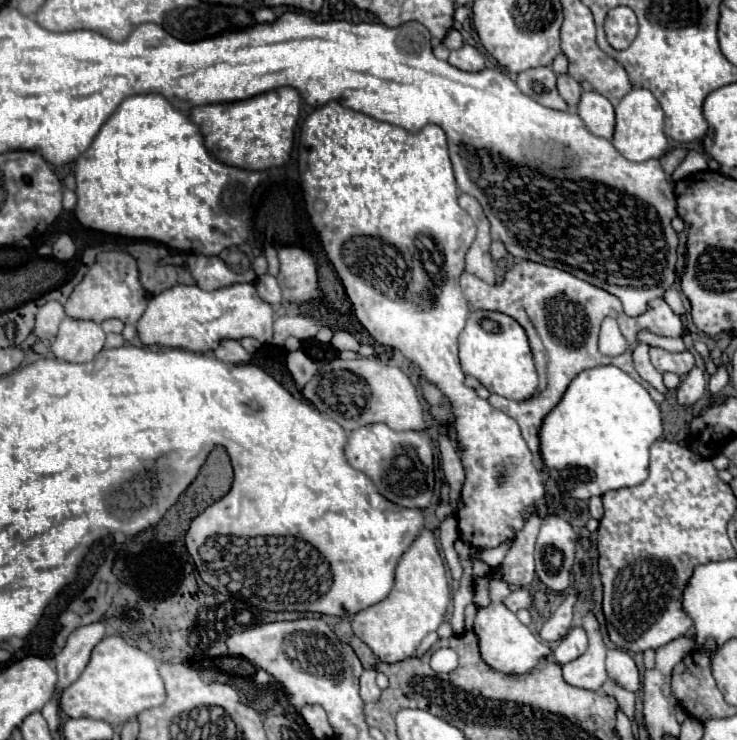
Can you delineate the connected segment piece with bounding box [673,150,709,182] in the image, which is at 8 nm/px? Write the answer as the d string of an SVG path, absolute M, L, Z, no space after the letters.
M691 150L685 160L675 168L673 172L673 180L679 182L681 178L685 178L687 174L695 174L695 172L705 172L709 166L707 166L707 158L701 154L701 152L695 152Z

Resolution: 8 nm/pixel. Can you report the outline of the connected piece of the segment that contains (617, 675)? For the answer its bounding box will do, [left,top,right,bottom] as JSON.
[607,650,639,692]

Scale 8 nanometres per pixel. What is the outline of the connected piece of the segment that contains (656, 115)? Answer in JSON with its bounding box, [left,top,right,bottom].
[613,90,669,162]

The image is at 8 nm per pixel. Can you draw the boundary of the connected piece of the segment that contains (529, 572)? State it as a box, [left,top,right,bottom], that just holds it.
[495,516,541,588]

